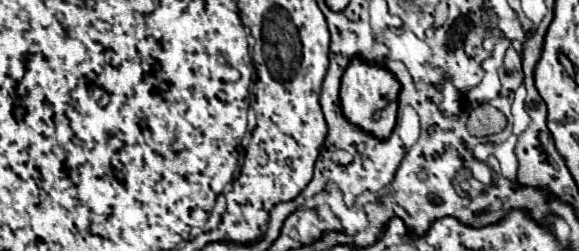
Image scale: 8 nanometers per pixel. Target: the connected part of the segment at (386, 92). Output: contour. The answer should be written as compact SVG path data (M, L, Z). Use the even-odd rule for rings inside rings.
M352 59L350 67L342 75L342 87L340 87L340 101L342 111L346 119L378 139L384 139L392 133L396 127L396 113L398 113L398 95L400 95L400 83L396 75L386 69L382 63L370 63L366 59Z

